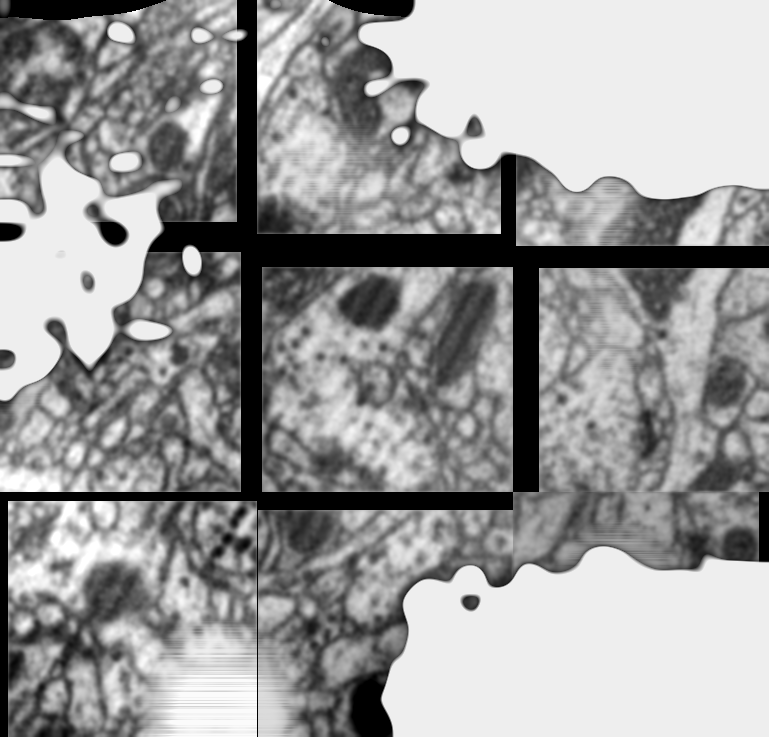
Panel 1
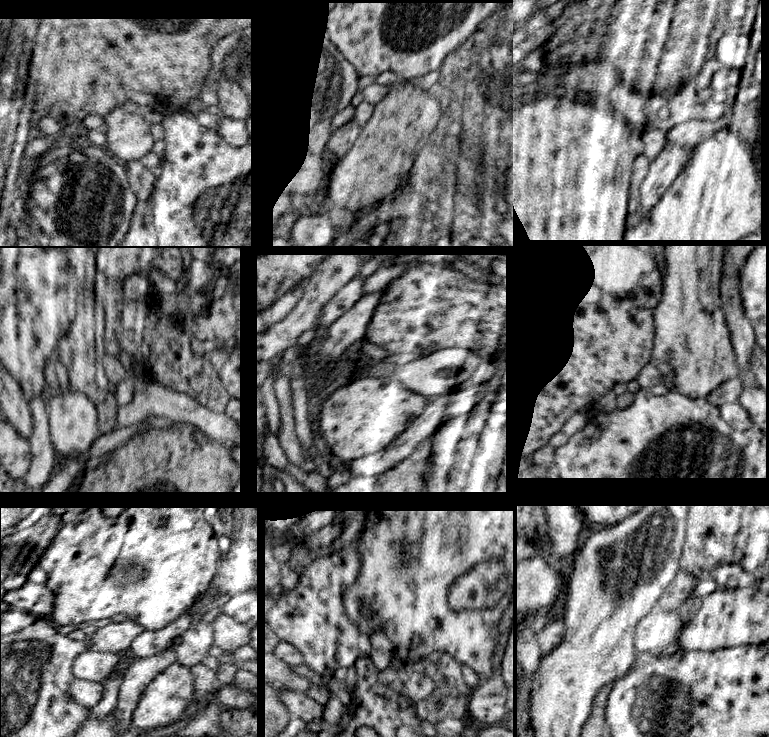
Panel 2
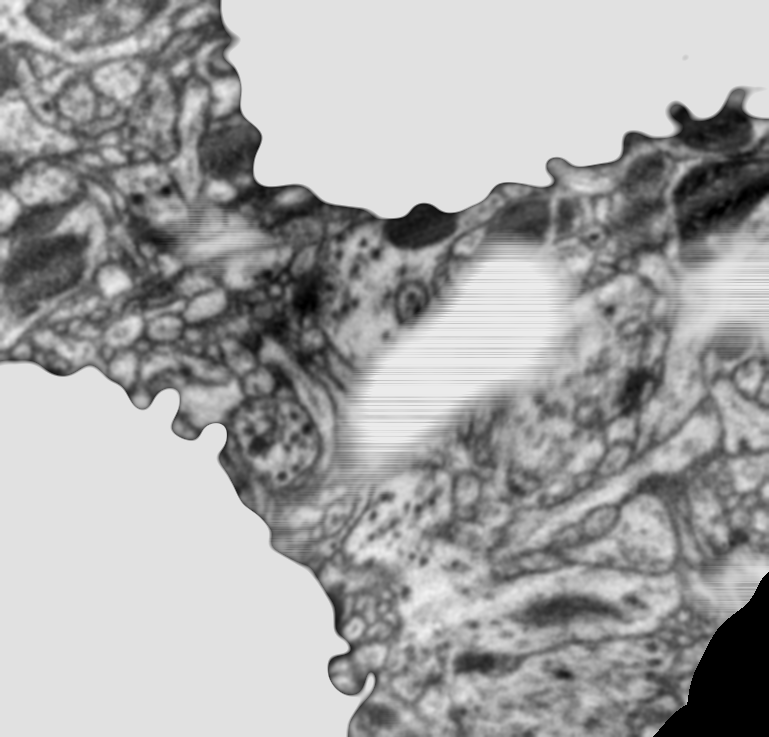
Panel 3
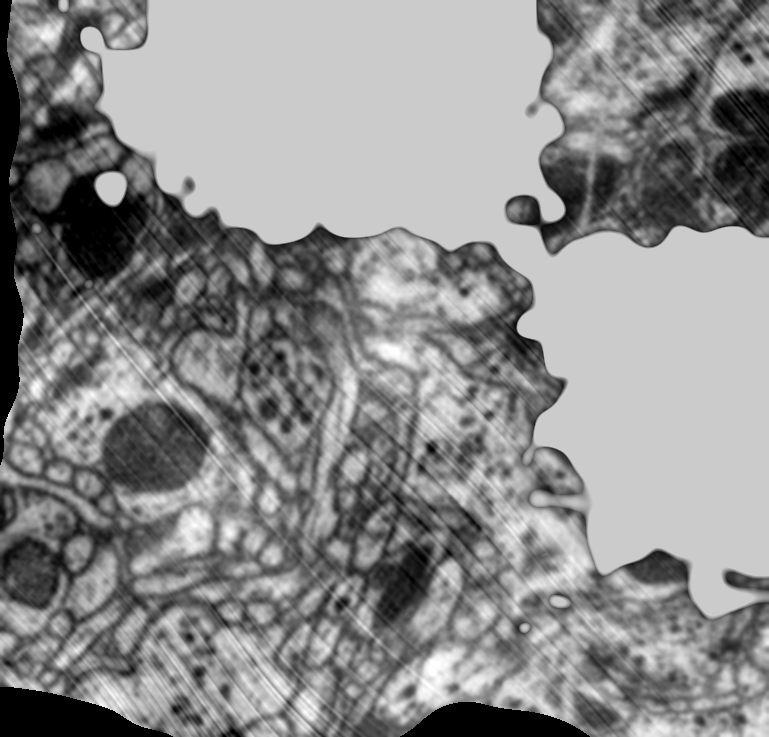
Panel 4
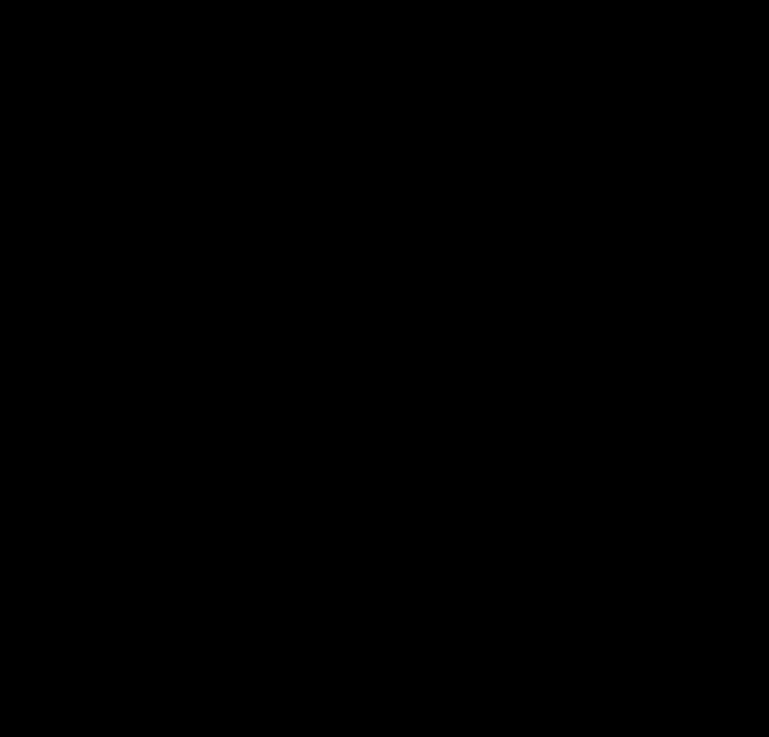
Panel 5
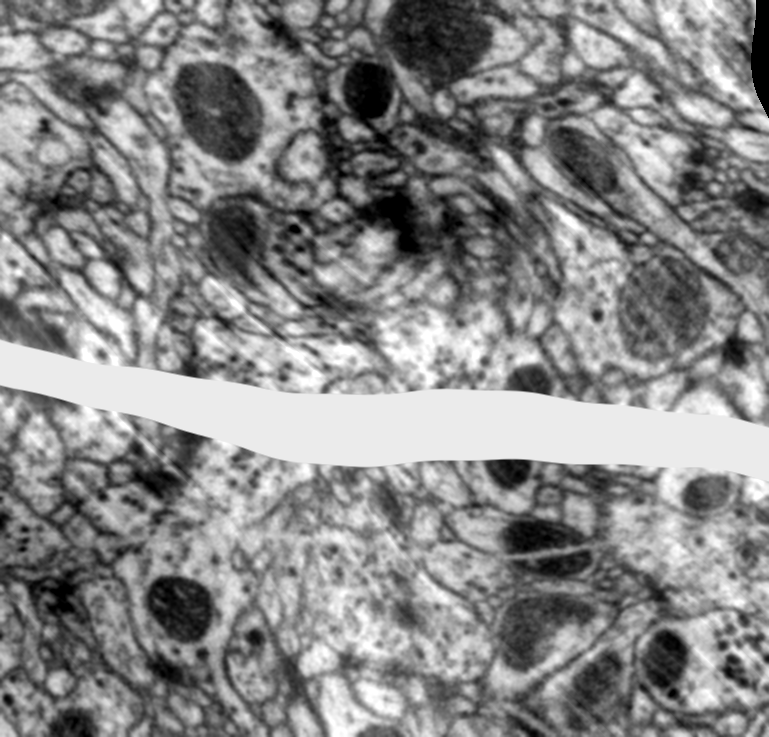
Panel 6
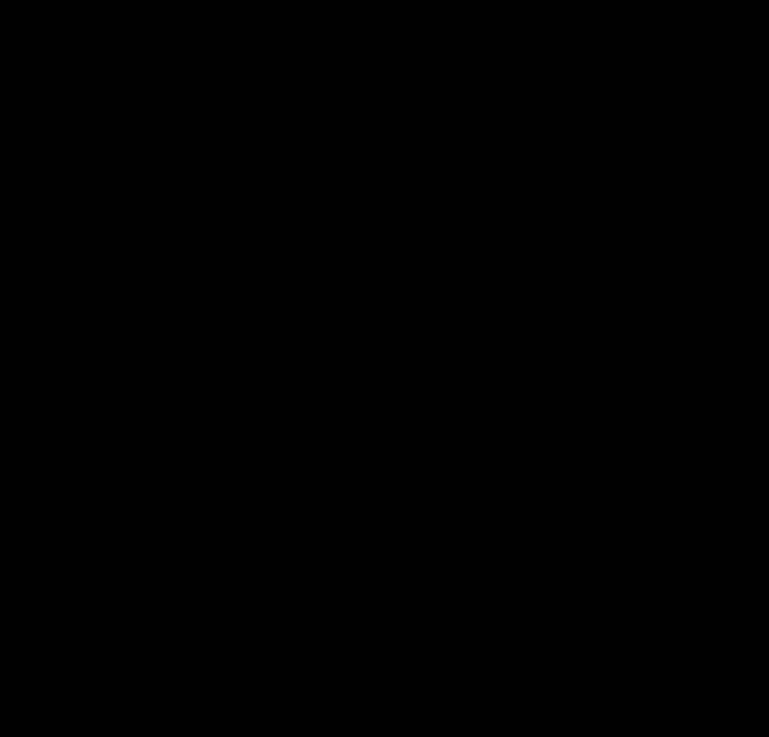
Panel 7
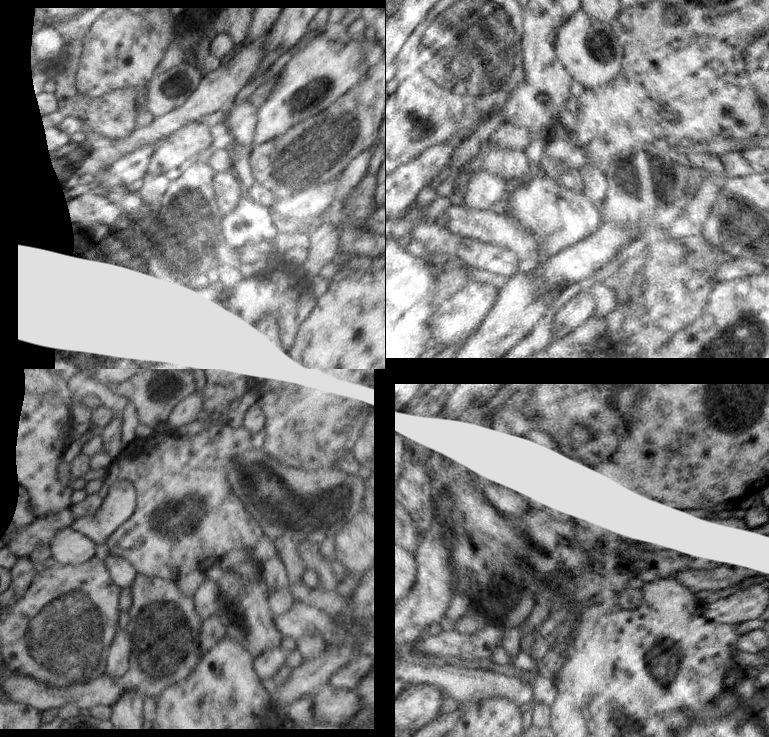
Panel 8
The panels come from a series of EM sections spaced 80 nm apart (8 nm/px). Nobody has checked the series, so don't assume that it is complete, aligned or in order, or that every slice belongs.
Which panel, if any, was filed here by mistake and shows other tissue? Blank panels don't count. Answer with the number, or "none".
2

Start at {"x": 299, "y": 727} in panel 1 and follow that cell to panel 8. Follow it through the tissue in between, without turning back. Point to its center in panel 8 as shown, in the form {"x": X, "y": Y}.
{"x": 335, "y": 705}

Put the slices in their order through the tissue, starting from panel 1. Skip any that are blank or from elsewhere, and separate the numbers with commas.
1, 3, 4, 6, 8

